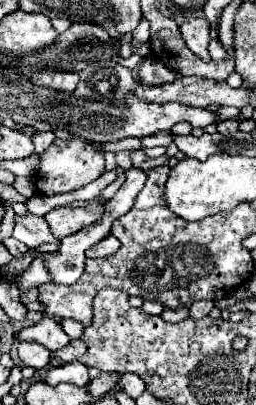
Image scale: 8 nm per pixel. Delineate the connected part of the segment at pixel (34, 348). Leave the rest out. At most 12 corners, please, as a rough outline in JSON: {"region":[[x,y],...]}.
{"region":[[21,342],[19,358],[25,366],[41,370],[49,364],[51,350],[37,342]]}

